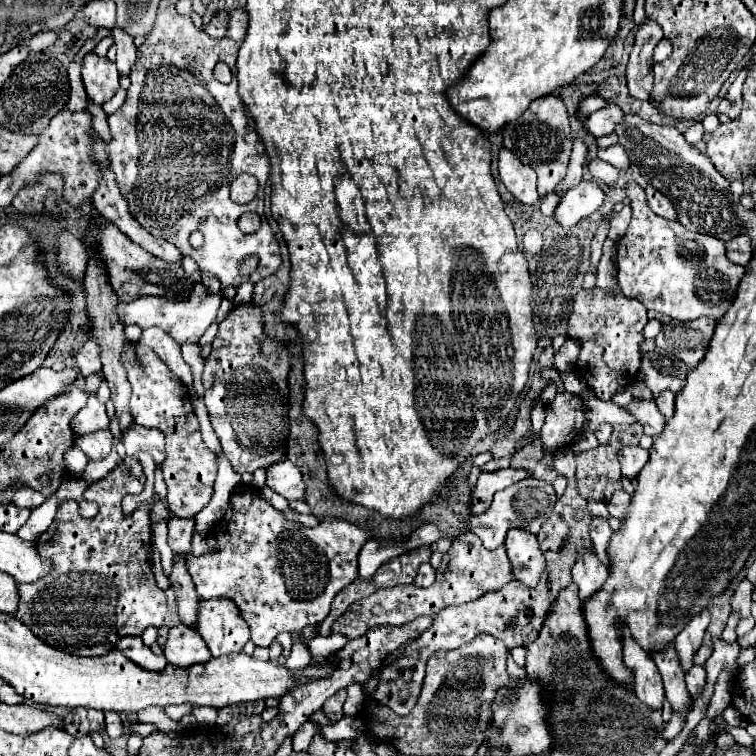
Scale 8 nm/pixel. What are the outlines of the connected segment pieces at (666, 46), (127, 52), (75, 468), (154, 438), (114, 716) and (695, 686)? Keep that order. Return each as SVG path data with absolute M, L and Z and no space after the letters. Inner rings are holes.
M661 39L659 45L655 47L655 55L653 55L653 59L655 59L655 61L663 61L663 59L667 59L667 57L671 55L671 51L673 51L671 41L669 41L669 39Z
M113 27L111 29L111 35L115 39L115 45L117 45L117 59L115 59L115 65L119 69L121 75L127 75L129 69L133 67L135 59L137 59L137 47L133 43L133 37L127 35L123 29L119 27Z
M71 447L65 455L65 467L67 467L67 473L69 475L77 475L81 477L83 471L85 471L85 465L87 465L87 459L85 459L85 453L79 449L79 447Z
M131 423L121 433L119 441L125 447L125 453L145 451L155 459L155 463L163 463L163 459L165 459L165 449L163 449L165 437L161 435L159 429L147 429L147 427L141 427L137 423Z
M105 713L105 733L113 739L125 735L125 727L123 727L123 721L121 721L121 715L119 713Z
M695 665L691 667L687 673L685 673L685 681L687 681L687 689L693 697L697 697L705 685L705 669L701 665Z

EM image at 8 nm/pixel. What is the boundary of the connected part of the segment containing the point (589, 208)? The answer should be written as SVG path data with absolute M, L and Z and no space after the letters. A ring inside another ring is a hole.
M581 179L579 185L569 189L561 197L561 203L559 203L557 211L555 211L555 219L563 227L575 225L581 219L589 217L593 211L597 211L601 207L603 199L605 199L605 191L603 191L603 187L599 183Z

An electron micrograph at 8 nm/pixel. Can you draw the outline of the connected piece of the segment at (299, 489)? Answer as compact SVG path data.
M289 459L275 463L267 469L267 483L265 485L289 501L295 501L295 499L305 501L303 475L301 475L299 467L295 463L291 463Z

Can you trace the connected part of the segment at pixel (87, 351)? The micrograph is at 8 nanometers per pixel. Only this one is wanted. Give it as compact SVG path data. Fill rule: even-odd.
M89 339L81 349L79 353L75 355L77 359L77 365L81 369L81 373L87 377L87 375L93 375L97 371L101 371L101 361L99 361L99 349L97 349L97 343L93 339Z

